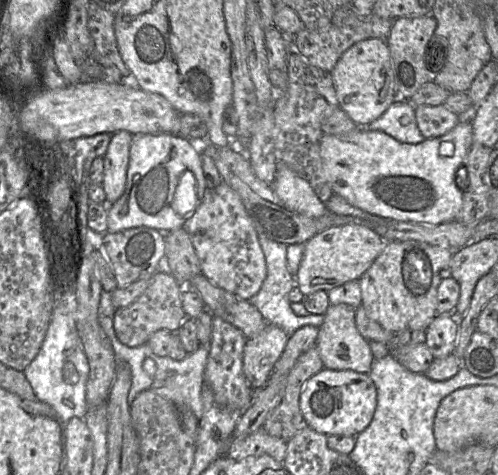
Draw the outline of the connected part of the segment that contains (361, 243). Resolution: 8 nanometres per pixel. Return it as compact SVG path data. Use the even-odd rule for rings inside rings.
M346 224L330 227L303 245L303 257L295 284L304 296L319 290L330 291L348 281L359 280L383 250L385 241L369 226Z

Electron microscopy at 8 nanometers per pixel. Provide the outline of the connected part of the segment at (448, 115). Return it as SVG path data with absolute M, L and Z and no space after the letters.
M443 104L414 107L417 127L424 139L438 137L451 130L458 123L458 115Z

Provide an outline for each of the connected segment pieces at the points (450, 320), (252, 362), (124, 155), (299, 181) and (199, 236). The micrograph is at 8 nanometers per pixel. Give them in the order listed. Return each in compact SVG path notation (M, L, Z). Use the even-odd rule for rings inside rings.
M436 314L425 331L425 344L434 359L453 353L458 331L453 314Z
M268 323L256 337L247 339L243 354L243 372L254 390L263 388L268 382L288 338L280 327Z
M119 131L111 135L111 140L104 159L104 176L102 187L107 205L116 202L124 193L129 164L129 153L133 135Z
M278 168L272 183L276 196L291 211L311 218L327 212L310 184L289 168Z
M224 182L216 188L206 188L194 215L185 221L183 228L192 241L202 274L210 282L244 300L258 293L267 275L266 261L252 220L235 190Z

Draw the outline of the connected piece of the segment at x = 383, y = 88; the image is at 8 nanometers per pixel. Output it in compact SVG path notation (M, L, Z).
M368 38L356 42L339 58L330 72L338 107L358 126L366 127L396 99L396 82L386 40Z

